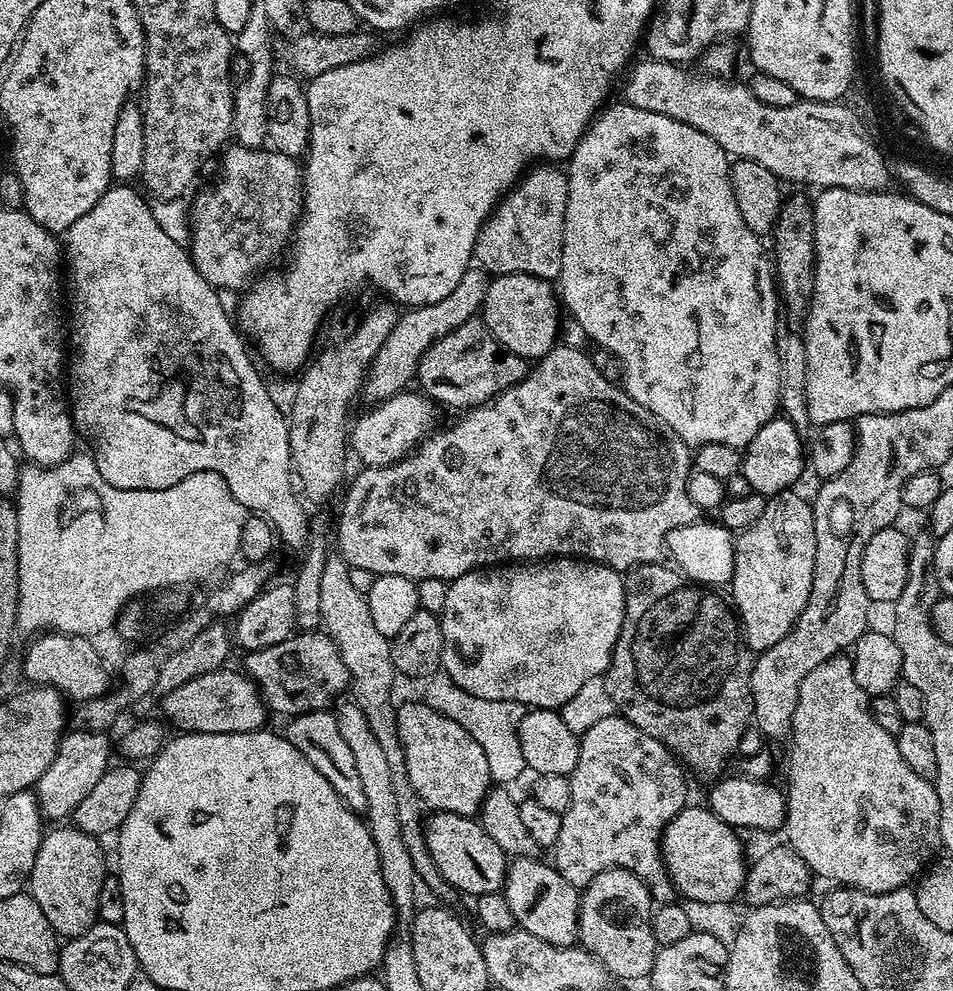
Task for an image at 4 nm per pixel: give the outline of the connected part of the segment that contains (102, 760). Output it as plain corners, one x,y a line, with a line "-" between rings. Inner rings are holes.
65,731
60,739
58,750
54,754
54,762
46,766
46,774
34,785
36,801
40,803
40,815
48,822
64,822
71,817
72,811
94,790
98,778
108,771
114,748
108,745
109,737
102,732
-
56,820
56,821
52,821

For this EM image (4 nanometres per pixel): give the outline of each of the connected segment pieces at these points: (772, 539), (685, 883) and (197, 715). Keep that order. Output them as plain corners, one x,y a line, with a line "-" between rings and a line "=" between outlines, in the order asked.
796,490
779,492
767,501
765,510
752,528
741,531
735,537
733,578
730,583
730,600
738,613
744,643
759,654
770,650
798,622
806,602
810,598
810,586
814,582
814,554
816,553
816,531
811,503
796,493
=
685,806
664,827
664,865
668,867
677,893
685,901
731,904
743,893
744,879
748,874
744,848
736,837
739,836
737,829
722,822
722,818
718,818
707,806
692,807
=
221,670
202,674
198,678
190,678
186,686
178,686
162,701
163,719
176,727
181,733
186,732
258,732
265,727
264,697
243,671
228,672

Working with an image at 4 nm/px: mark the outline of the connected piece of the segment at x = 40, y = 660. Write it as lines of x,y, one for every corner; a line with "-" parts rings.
49,632
37,635
28,653
24,656
24,672
36,686
51,686
73,701
83,702
103,696
110,687
104,660
96,653
96,648
87,636
68,636
64,632

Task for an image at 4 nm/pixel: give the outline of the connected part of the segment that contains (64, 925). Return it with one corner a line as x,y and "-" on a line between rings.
56,826
45,831
34,870
28,875
27,891
42,906
57,937
71,938
86,934
98,920
98,893
106,875
104,848
99,839
75,826

